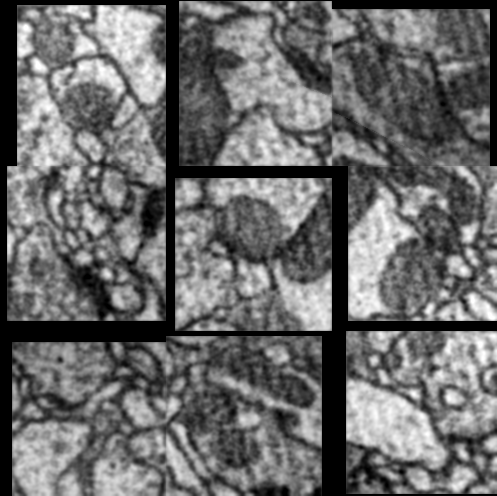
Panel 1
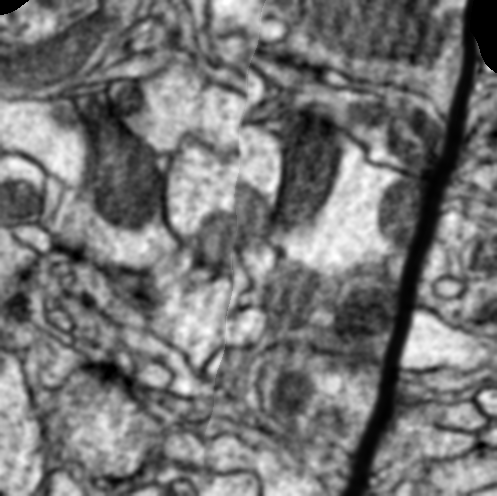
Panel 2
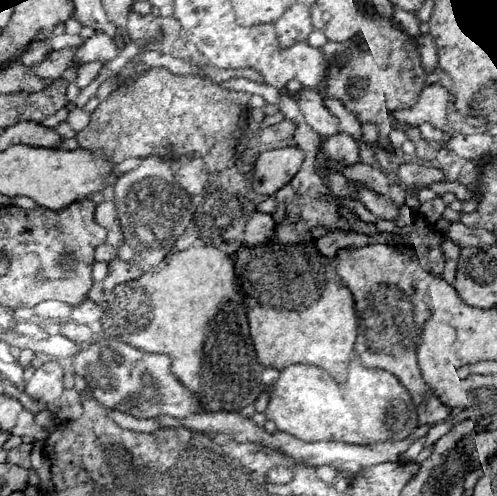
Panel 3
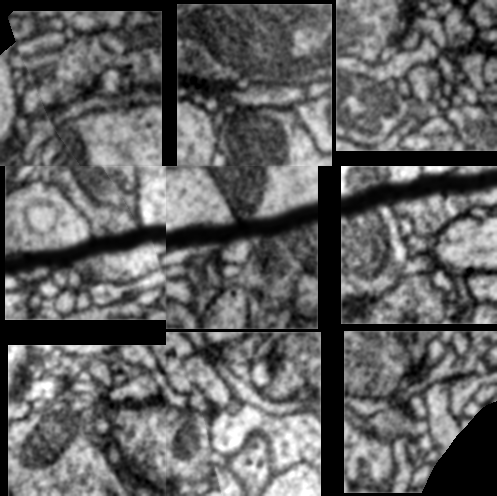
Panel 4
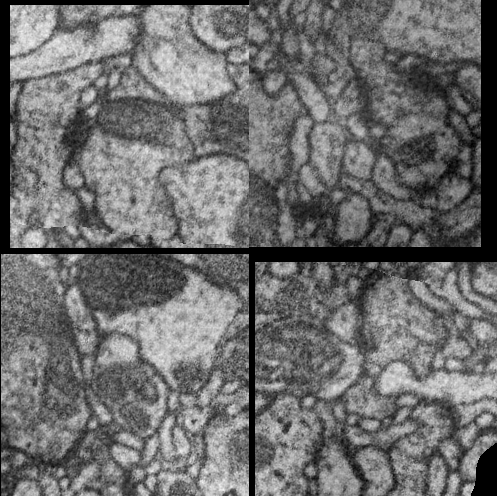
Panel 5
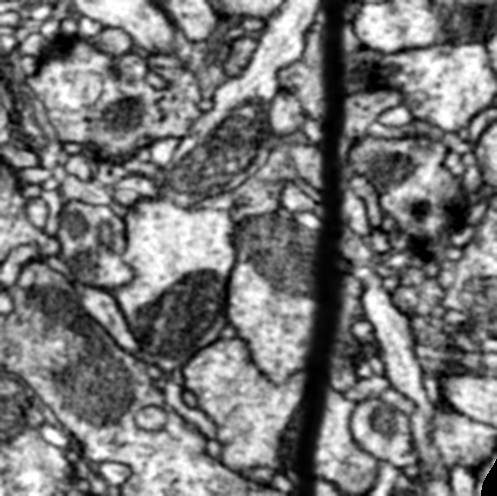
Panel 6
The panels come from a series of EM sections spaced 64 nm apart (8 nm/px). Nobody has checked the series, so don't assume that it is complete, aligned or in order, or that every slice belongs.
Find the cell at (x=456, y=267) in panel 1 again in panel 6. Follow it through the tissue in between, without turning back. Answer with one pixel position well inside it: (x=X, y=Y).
(x=76, y=166)

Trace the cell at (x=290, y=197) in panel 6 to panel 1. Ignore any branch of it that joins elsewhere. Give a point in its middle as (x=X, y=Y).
(x=252, y=277)

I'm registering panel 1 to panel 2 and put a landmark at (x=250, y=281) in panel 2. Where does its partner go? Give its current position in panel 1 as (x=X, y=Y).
(x=236, y=300)

